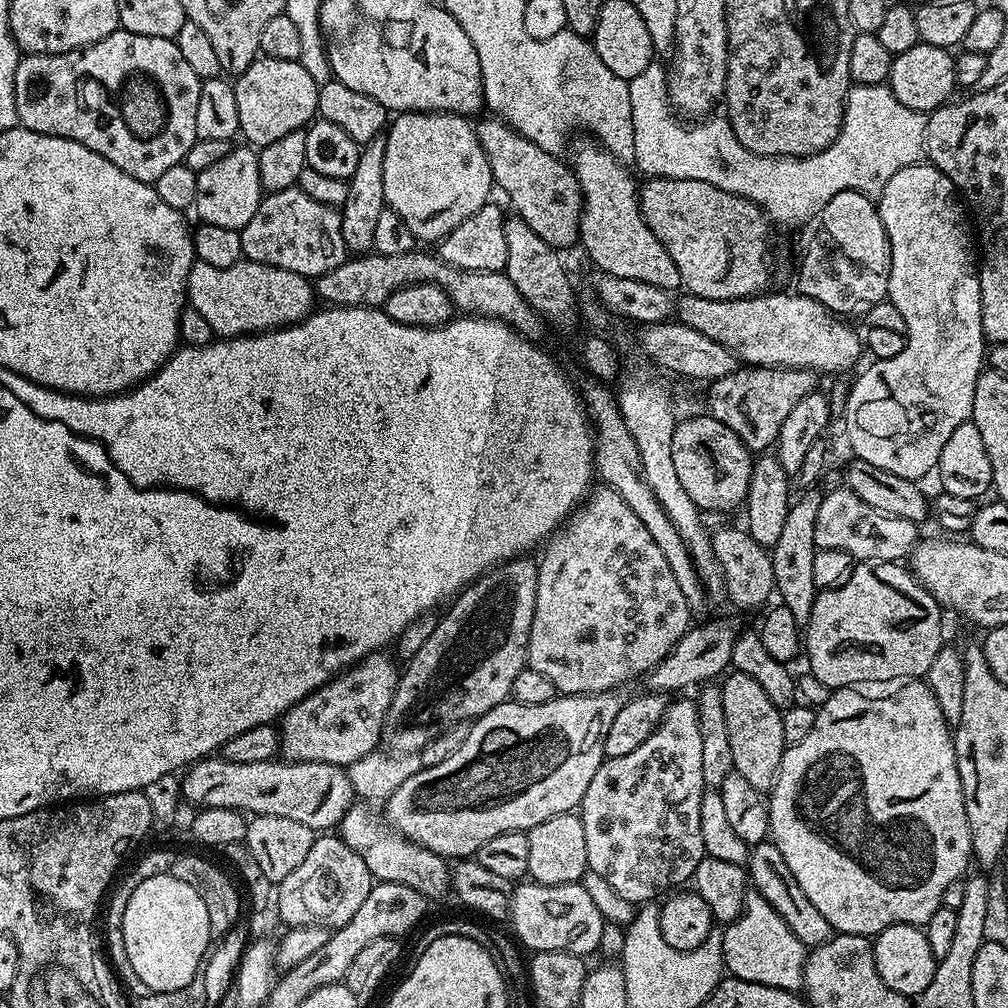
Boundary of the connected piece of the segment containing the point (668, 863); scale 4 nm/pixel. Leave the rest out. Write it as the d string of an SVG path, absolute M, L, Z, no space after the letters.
M676 698L669 703L662 722L656 727L654 734L650 734L650 738L646 738L646 742L642 742L642 746L638 746L638 750L630 750L630 754L607 757L604 763L598 766L594 778L590 778L590 786L586 786L586 794L580 799L578 815L582 826L586 830L588 871L606 878L606 882L610 882L613 890L618 894L622 894L622 898L626 898L626 902L637 906L647 905L649 902L656 900L654 899L655 896L661 895L660 897L663 897L665 894L687 885L684 883L687 880L689 883L695 877L698 862L702 862L702 858L706 854L702 846L702 834L700 833L700 827L702 826L702 798L706 789L702 778L702 734L698 730L698 710L696 709L695 699L680 699L684 698Z

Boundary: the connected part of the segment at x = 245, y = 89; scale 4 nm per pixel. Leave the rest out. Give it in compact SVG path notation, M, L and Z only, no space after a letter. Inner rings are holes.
M261 55L243 74L235 77L234 87L238 98L239 135L245 136L249 145L278 142L285 134L301 131L317 115L320 90L299 60L282 62L282 58Z

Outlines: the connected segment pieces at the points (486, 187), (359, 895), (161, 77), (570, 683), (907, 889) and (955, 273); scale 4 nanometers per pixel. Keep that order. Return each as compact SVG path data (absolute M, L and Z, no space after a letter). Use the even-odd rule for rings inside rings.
M402 112L389 123L383 139L386 142L386 162L382 162L384 202L387 207L394 210L394 214L399 214L405 219L406 226L410 226L410 230L414 230L417 241L433 240L433 242L439 242L443 240L446 234L450 234L450 230L454 230L454 226L458 226L458 222L466 222L466 218L470 218L470 214L474 214L482 205L489 203L491 196L488 195L494 192L490 162L486 162L486 154L478 142L475 127L465 117L455 116L453 112Z
M320 834L313 839L310 854L306 854L303 862L278 881L278 914L288 928L322 926L335 930L354 918L373 883L366 862L339 835Z
M118 30L88 48L75 52L28 54L18 62L16 71L16 109L18 124L38 134L66 138L102 154L130 178L155 185L156 179L170 166L183 164L190 146L198 139L194 117L198 111L200 79L182 58L175 39L150 38ZM36 80L44 80L44 89L32 97Z
M607 486L598 488L585 499L579 508L573 511L572 515L560 525L557 532L552 533L543 547L544 557L539 557L536 570L538 590L534 602L534 622L530 626L527 667L538 670L538 674L543 674L545 678L550 678L550 682L554 682L557 693L565 696L588 696L592 692L620 690L623 684L628 684L631 680L638 679L639 676L640 679L647 677L651 668L658 666L672 655L672 647L688 633L690 627L690 621L688 621L690 609L686 598L682 598L682 590L678 590L678 582L674 582L674 574L666 562L666 554L658 550L654 538L650 538L650 534L646 531L646 526L642 526L642 521L635 516L634 510L630 510L630 506L622 502L622 498L614 489Z
M904 682L897 688L900 689L893 696L863 696L860 693L863 691L855 687L829 691L826 702L816 708L814 730L810 730L810 734L806 734L802 742L785 747L784 757L776 775L776 784L767 797L771 843L775 844L782 858L786 858L786 866L790 866L790 874L794 874L794 878L798 878L798 886L802 886L802 894L810 898L818 914L822 914L822 918L826 918L826 922L830 922L830 926L837 933L845 932L855 936L875 938L882 930L886 930L886 926L895 924L922 926L930 922L934 910L942 906L942 894L946 891L946 886L961 879L969 871L968 864L970 865L972 860L970 826L966 822L962 778L958 778L953 729L946 722L938 706L938 698L934 698L927 683Z
M930 162L898 170L881 190L878 207L891 256L887 299L906 318L906 339L902 354L869 363L869 368L850 385L842 419L855 459L890 470L898 478L920 482L931 468L933 471L939 465L942 446L946 446L950 434L971 421L974 386L986 364L978 240L956 187Z

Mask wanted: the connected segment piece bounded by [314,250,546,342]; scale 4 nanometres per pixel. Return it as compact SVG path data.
M413 250L406 254L356 254L345 258L334 270L315 277L314 292L324 299L323 303L337 308L378 308L384 305L386 298L394 290L402 290L415 284L437 284L446 294L450 294L453 309L470 316L489 316L492 320L501 320L509 324L522 338L533 342L541 338L540 331L546 328L545 321L522 298L518 286L510 282L507 271L470 272L450 266L439 255Z

